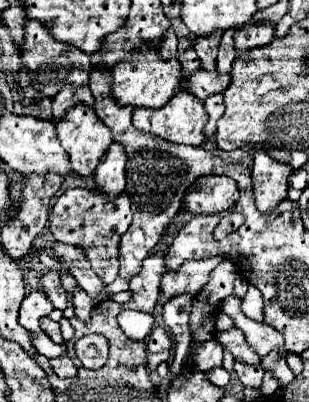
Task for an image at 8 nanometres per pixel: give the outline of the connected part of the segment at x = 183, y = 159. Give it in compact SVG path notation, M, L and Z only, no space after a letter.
M100 61L97 64L92 64L91 69L88 86L94 96L94 112L112 130L114 142L122 144L122 148L128 156L128 160L126 160L126 190L124 192L128 194L128 198L132 202L132 212L134 212L132 226L120 238L120 274L112 284L106 286L104 296L100 296L100 300L104 300L104 298L112 298L114 294L118 294L122 290L128 290L128 284L140 272L144 258L152 252L152 248L158 244L158 240L166 232L168 222L180 210L184 192L190 188L190 184L196 182L198 176L224 174L224 176L230 176L232 180L236 180L236 184L240 186L240 200L234 206L236 212L242 212L242 194L248 194L244 190L252 188L252 178L250 178L250 168L242 162L224 162L222 158L214 156L210 150L206 150L202 146L192 148L192 146L184 146L184 144L172 144L158 136L136 130L132 126L132 108L120 108L110 98L110 86L112 86L110 72L100 72L100 70L108 70L107 64Z

